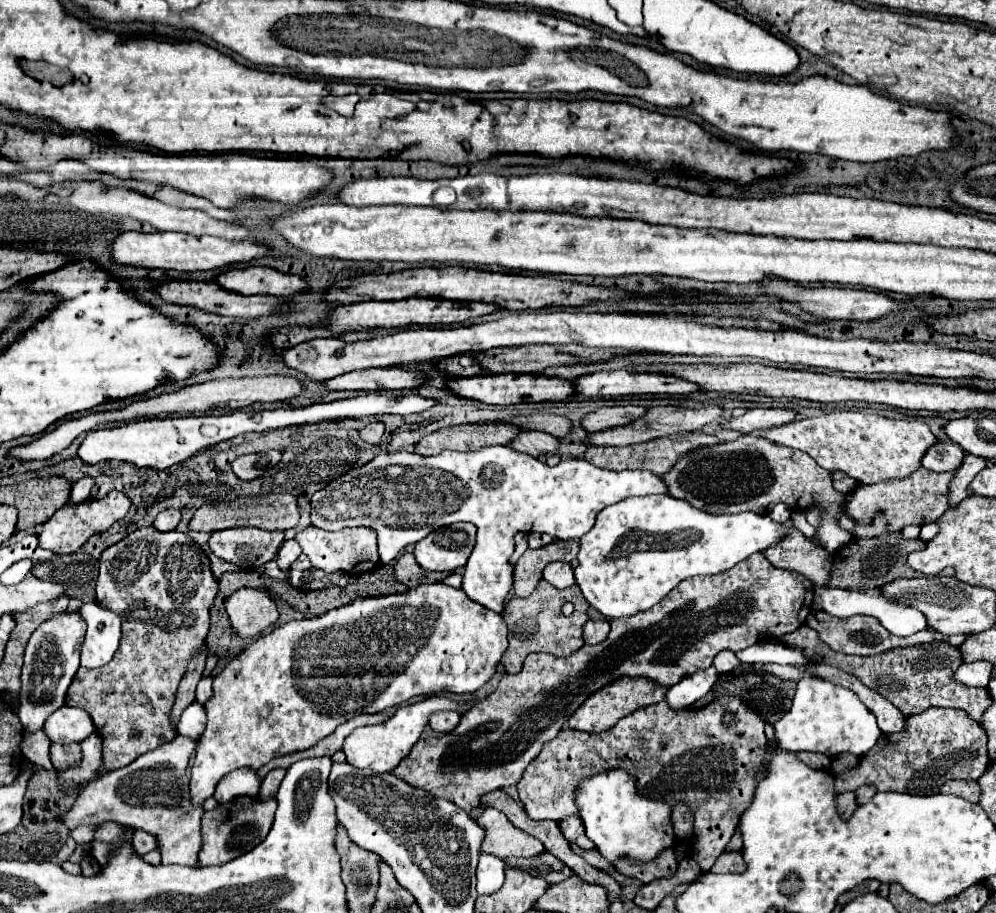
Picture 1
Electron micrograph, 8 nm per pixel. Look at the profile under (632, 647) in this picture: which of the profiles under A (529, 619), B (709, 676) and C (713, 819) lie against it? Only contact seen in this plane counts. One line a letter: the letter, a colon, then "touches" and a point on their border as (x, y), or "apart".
A: touches (547, 653)
B: touches (689, 676)
C: touches (538, 754)

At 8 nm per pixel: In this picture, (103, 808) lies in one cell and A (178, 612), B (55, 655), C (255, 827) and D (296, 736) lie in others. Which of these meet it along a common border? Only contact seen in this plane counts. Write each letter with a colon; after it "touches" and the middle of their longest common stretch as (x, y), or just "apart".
A: touches (138, 756)
B: apart
C: touches (201, 838)
D: touches (190, 795)

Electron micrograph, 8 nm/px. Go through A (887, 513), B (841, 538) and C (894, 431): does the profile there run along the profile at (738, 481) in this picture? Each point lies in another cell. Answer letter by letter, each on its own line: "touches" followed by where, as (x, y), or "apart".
A: touches (848, 501)
B: touches (833, 506)
C: touches (797, 449)

